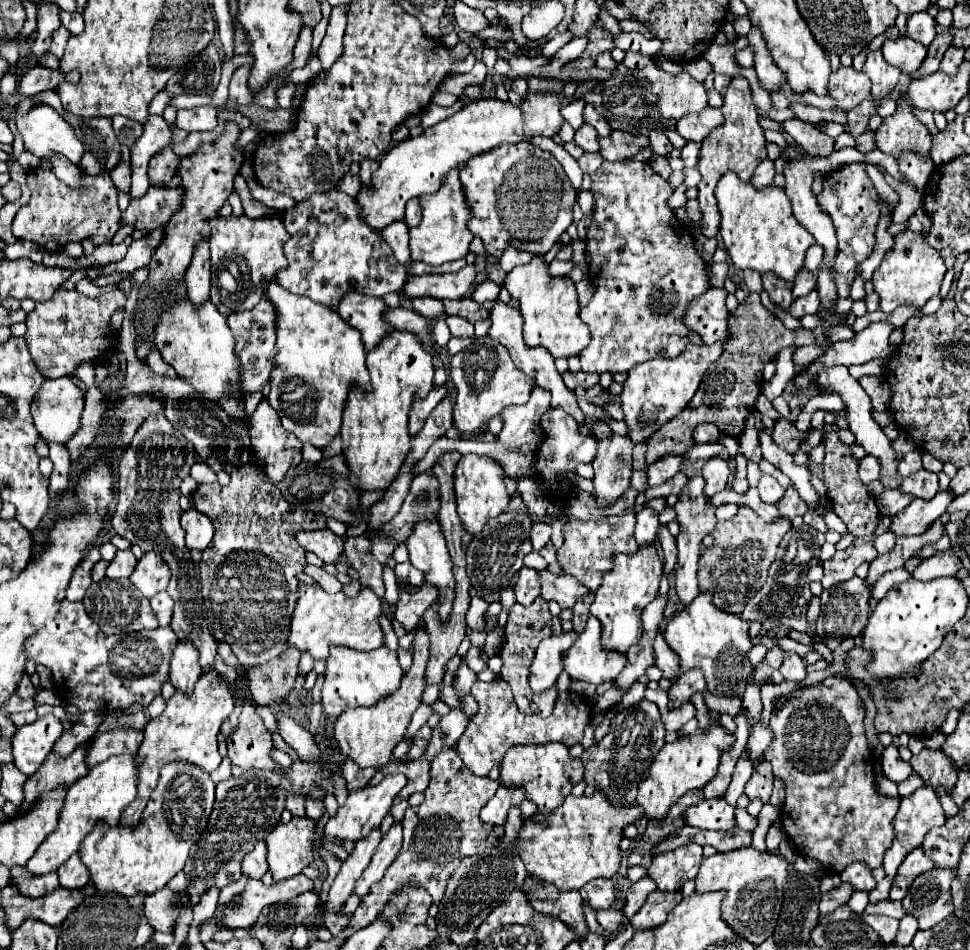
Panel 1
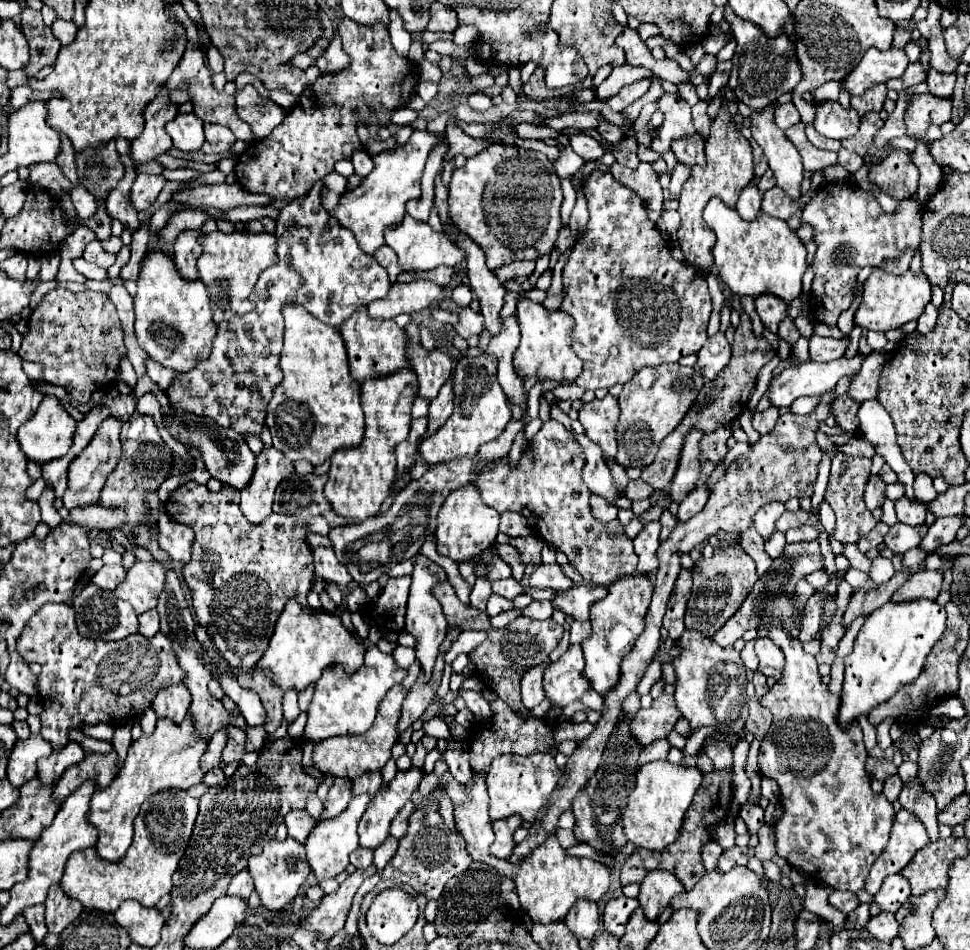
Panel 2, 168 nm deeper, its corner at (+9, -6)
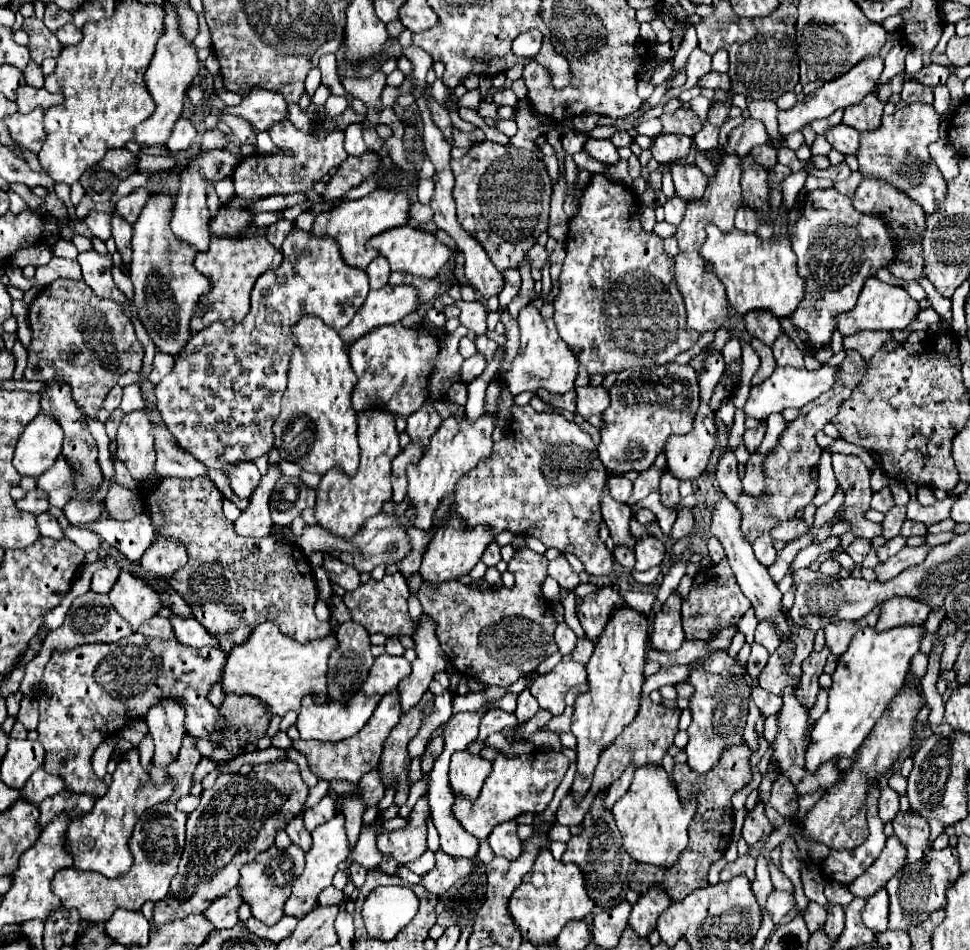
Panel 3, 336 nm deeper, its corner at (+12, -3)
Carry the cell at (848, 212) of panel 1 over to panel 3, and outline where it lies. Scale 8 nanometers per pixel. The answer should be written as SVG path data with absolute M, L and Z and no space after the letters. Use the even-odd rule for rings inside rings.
M824 188L824 190L812 190L804 198L804 212L802 218L796 222L794 238L792 238L792 250L798 256L798 274L806 280L806 296L796 308L796 312L790 316L790 322L796 330L804 330L808 334L808 344L816 350L824 348L830 344L830 338L834 334L834 324L836 316L850 310L858 294L864 286L864 280L874 276L876 270L884 268L888 260L892 260L894 248L888 230L884 224L872 216L864 216L852 208L852 200L848 196L842 196L834 188Z

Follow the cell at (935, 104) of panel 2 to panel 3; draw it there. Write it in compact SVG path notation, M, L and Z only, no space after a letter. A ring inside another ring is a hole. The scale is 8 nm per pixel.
M908 104L906 108L896 110L892 116L884 116L882 128L876 132L862 132L858 164L864 178L878 178L890 182L916 204L922 206L926 214L936 212L938 204L946 198L948 188L942 172L936 168L934 160L928 154L928 144L938 140L940 116L928 104Z

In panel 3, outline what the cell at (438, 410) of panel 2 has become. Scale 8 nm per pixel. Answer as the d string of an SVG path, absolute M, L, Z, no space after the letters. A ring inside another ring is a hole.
M476 352L472 358L468 358L466 362L464 362L464 366L462 366L462 382L472 382L476 376L480 376L482 374L482 370L486 368L486 364L488 362L484 362L486 358L480 354L480 352Z

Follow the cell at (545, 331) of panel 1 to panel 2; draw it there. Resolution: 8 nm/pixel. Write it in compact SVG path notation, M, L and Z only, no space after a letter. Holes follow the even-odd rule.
M523 295L517 299L515 317L517 317L517 323L521 327L521 343L519 343L515 357L513 357L513 365L519 373L519 377L537 375L541 379L575 381L575 375L579 375L579 371L583 367L581 359L575 355L573 347L571 347L571 335L573 335L575 319L561 309L549 311L545 305L535 303Z

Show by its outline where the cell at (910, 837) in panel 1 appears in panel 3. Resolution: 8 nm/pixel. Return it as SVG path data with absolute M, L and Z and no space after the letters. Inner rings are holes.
M896 836L888 838L882 854L876 858L876 862L862 874L858 876L850 886L850 894L858 898L870 898L874 896L880 888L886 886L886 882L904 866L904 844L896 840Z

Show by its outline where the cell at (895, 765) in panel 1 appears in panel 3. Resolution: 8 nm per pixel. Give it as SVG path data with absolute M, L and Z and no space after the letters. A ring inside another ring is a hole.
M890 786L882 790L878 808L880 808L880 818L882 818L884 824L892 822L896 818L896 814L898 814L898 794Z

